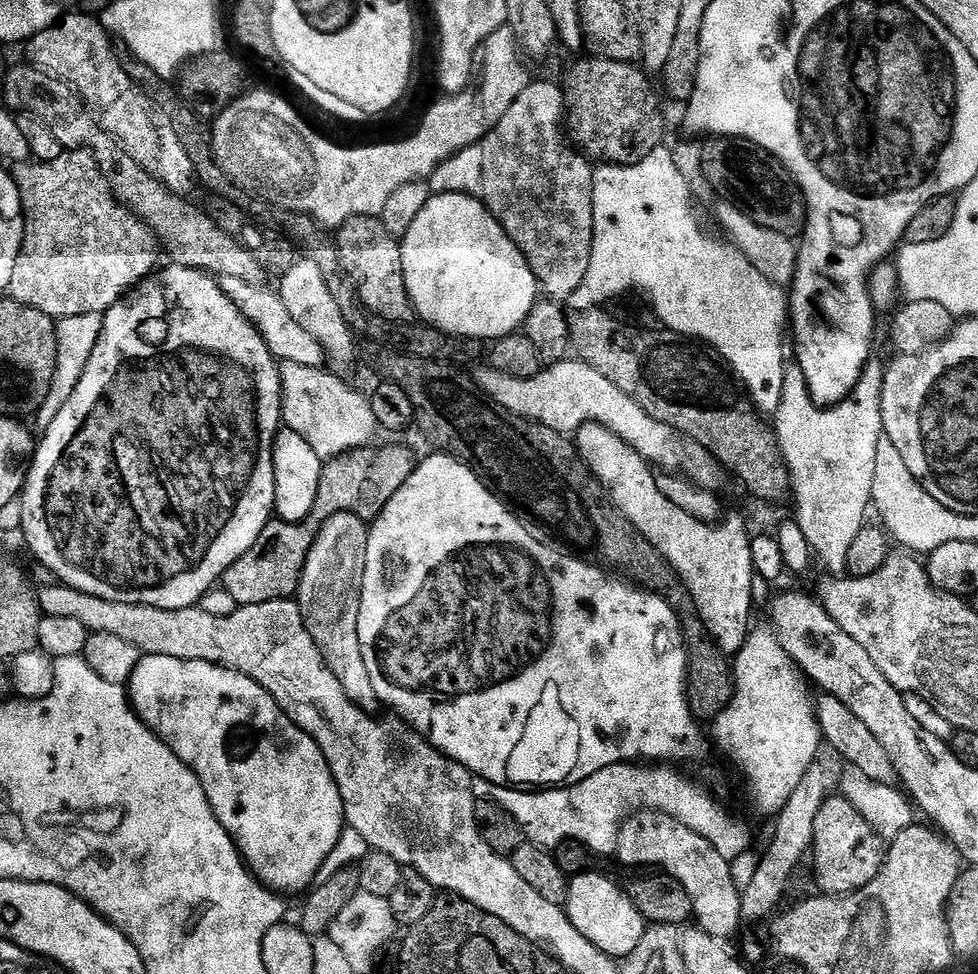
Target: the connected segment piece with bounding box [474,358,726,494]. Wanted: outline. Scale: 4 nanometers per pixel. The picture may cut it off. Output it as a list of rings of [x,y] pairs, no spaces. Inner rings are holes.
[[[569,358],[545,367],[534,378],[514,378],[502,374],[497,368],[480,366],[475,369],[476,386],[498,406],[510,410],[516,416],[534,421],[555,432],[574,434],[583,424],[601,424],[609,428],[615,436],[621,436],[634,451],[647,458],[657,469],[668,474],[682,473],[683,479],[693,483],[705,492],[719,493],[724,484],[726,469],[715,460],[701,444],[685,439],[666,422],[658,422],[634,402],[606,374],[599,372],[587,359]],[[484,367],[484,368],[480,368]],[[684,468],[684,472],[682,471]]]

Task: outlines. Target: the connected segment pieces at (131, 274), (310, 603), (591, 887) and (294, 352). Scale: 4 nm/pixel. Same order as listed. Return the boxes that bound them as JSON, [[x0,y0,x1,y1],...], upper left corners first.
[[10,150,162,318],[298,512,381,713],[566,870,645,958],[220,276,326,368]]

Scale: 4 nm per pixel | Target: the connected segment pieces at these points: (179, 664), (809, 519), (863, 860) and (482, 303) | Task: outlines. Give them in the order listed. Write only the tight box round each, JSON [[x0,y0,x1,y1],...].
[[130,654,345,894],[774,359,885,574],[810,794,886,896],[400,192,542,342]]

